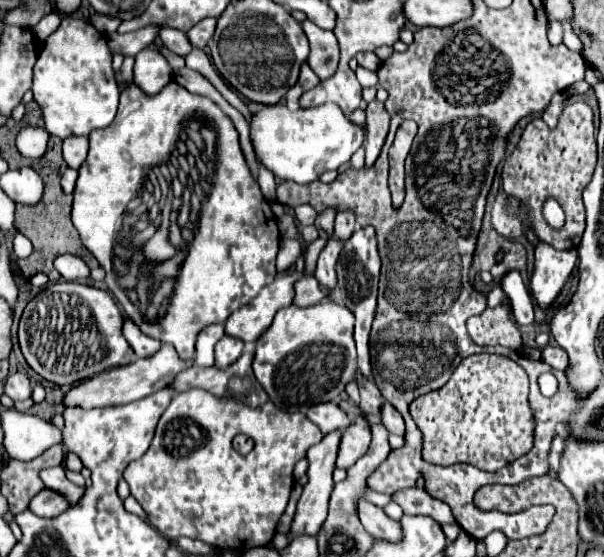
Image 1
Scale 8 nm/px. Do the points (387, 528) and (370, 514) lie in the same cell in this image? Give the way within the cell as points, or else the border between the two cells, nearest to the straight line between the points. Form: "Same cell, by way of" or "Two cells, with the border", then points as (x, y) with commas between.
Same cell, by way of (379, 519)

